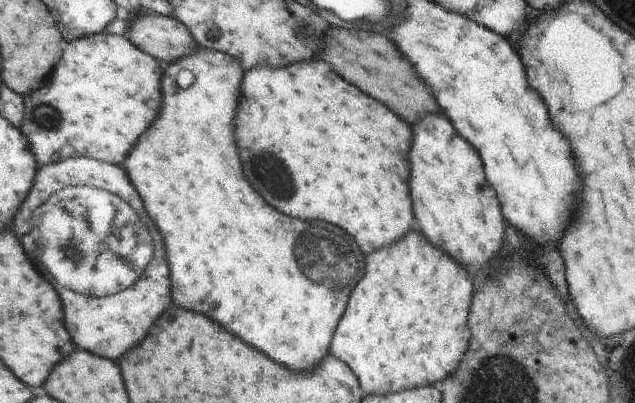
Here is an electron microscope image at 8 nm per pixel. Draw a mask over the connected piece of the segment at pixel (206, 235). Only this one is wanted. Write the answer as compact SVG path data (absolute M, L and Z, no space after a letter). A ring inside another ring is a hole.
M197 47L187 58L163 63L161 69L160 113L152 127L140 135L138 145L122 167L146 203L148 215L164 235L174 303L212 317L244 343L260 349L272 361L278 361L294 371L318 365L330 351L330 339L346 309L348 295L364 275L362 251L340 227L324 221L288 219L280 211L272 209L248 185L242 173L242 161L236 153L232 125L237 114L241 81L246 72L239 61L228 54ZM181 69L192 71L195 77L187 89L180 88L176 83L176 75ZM316 283L332 283L336 289L340 289L336 291L336 307L334 291Z

